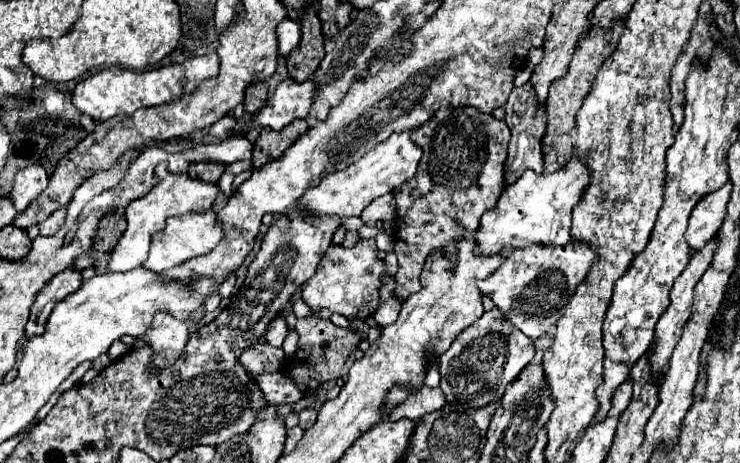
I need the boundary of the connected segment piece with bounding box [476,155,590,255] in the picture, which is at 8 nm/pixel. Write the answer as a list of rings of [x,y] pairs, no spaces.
[[[572,157],[570,163],[554,173],[536,175],[534,171],[524,171],[522,177],[508,185],[498,203],[482,215],[480,229],[476,235],[480,253],[498,253],[504,247],[526,247],[532,243],[544,245],[566,245],[570,241],[572,207],[582,199],[586,187],[590,185],[590,169],[582,157]]]

